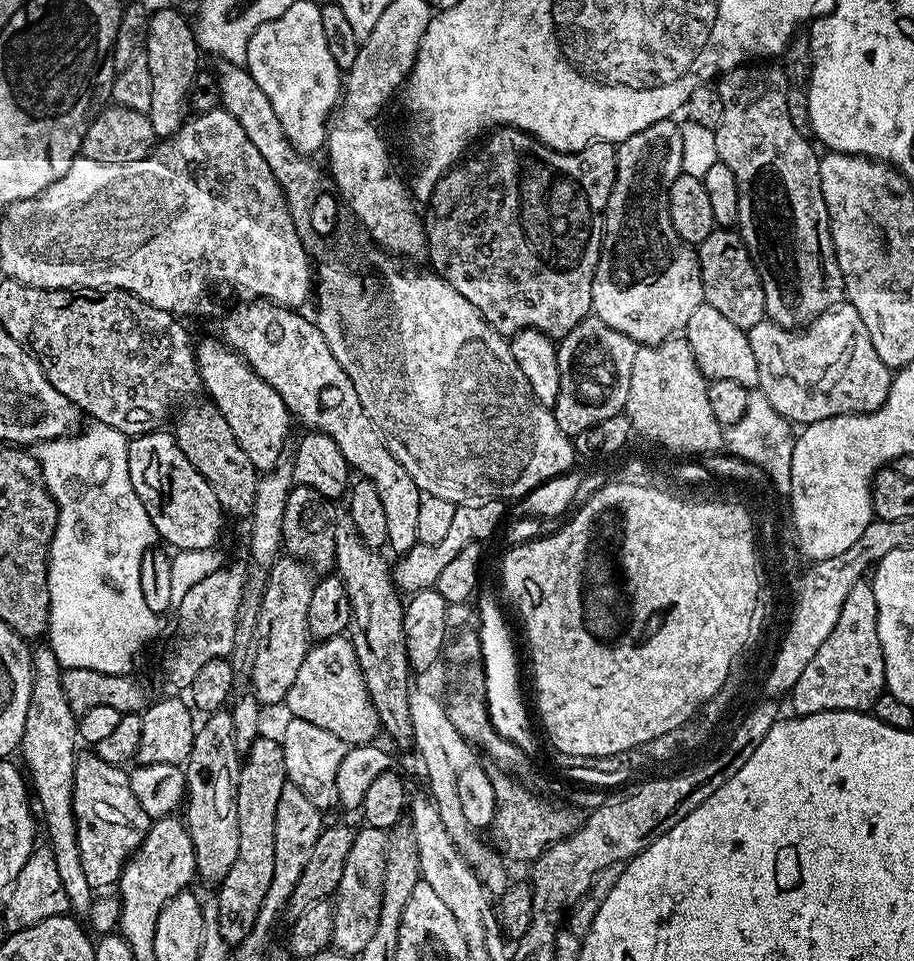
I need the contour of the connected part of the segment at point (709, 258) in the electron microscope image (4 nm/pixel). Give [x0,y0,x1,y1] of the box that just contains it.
[695,226,766,330]

